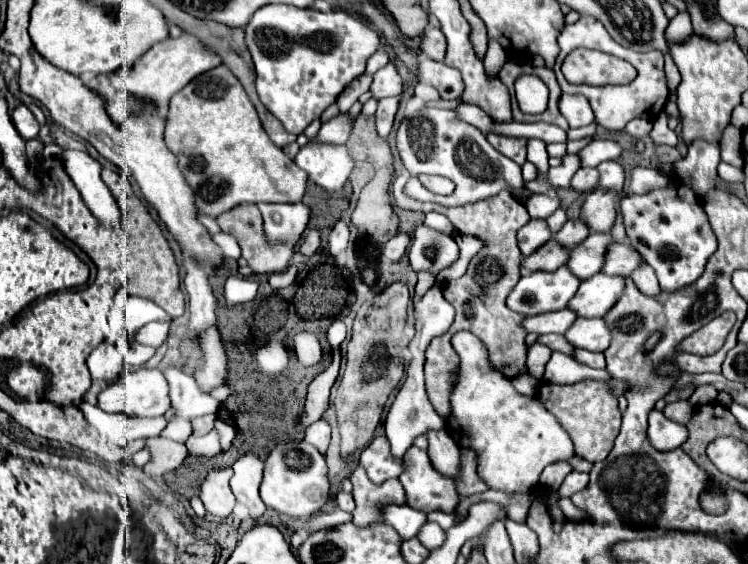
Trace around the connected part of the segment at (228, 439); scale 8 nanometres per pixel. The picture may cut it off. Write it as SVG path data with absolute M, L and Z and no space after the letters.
M219 419L215 421L214 427L220 435L222 451L229 450L230 445L232 445L232 441L234 440L235 428Z

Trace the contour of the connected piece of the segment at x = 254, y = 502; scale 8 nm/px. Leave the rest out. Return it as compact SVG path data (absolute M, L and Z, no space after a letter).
M244 454L232 466L234 470L234 476L230 480L232 492L238 502L248 506L252 518L260 518L266 510L266 504L258 494L258 488L262 482L262 468L264 468L264 462L260 462L254 454Z

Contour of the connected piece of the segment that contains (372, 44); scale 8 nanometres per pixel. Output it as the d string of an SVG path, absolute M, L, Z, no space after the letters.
M270 4L266 8L260 8L248 22L248 34L246 34L246 46L252 54L254 66L256 66L256 90L260 96L260 102L266 106L266 110L280 120L280 124L290 134L302 134L304 128L318 120L320 114L336 102L338 94L360 74L366 70L368 58L378 50L380 36L364 24L360 18L336 10L336 12L320 12L314 8L286 8L286 4Z

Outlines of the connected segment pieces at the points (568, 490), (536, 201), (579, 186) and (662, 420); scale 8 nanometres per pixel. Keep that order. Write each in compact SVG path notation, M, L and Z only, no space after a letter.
M572 470L572 472L564 478L564 482L562 482L562 486L560 486L560 496L562 496L562 498L570 498L572 494L584 490L586 484L588 484L588 474L582 474L582 472L574 472L574 470Z
M534 194L528 202L526 202L526 210L532 218L548 218L550 212L558 210L560 202L558 198L550 198L546 194Z
M580 168L574 174L570 188L576 190L576 192L590 192L590 190L596 188L596 184L598 184L598 172L596 172L596 168Z
M652 410L650 416L648 416L648 440L650 444L660 450L660 452L670 452L670 450L676 450L680 448L686 438L688 438L688 432L682 424L676 424L672 420L668 420L662 412L658 410Z

